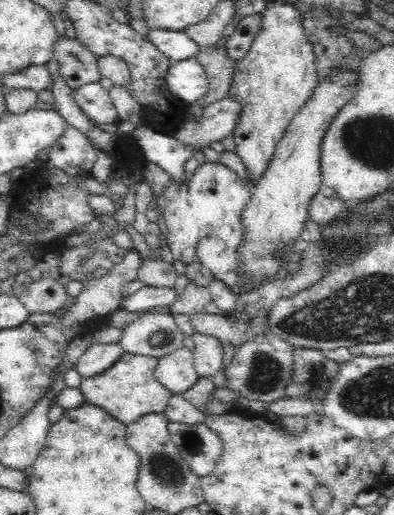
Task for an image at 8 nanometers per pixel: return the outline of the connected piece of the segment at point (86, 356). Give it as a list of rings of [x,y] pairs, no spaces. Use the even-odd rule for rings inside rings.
[[[93,343],[82,353],[75,364],[81,378],[106,371],[122,354],[120,343]]]

